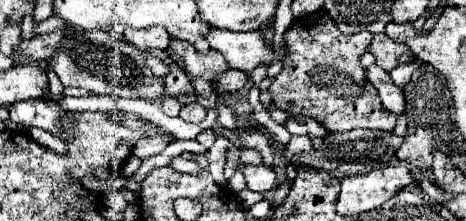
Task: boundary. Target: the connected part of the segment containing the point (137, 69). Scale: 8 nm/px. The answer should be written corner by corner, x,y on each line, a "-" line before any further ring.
68,28
70,36
62,40
62,46
48,60
48,66
56,72
62,86
76,86
90,90
94,94
108,94
118,98
150,98
160,100
162,110
168,116
178,116
182,104
176,96
166,92
164,78
156,78
146,66
146,52
128,44
120,34
110,34
102,30
78,30

